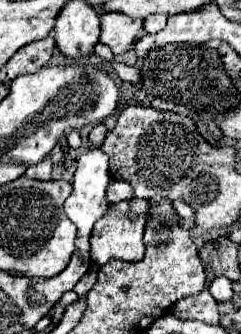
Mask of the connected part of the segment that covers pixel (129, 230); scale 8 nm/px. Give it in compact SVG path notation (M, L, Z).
M129 202L111 204L103 218L93 226L90 237L90 259L93 266L101 267L111 258L137 262L145 254L141 218L125 218Z

